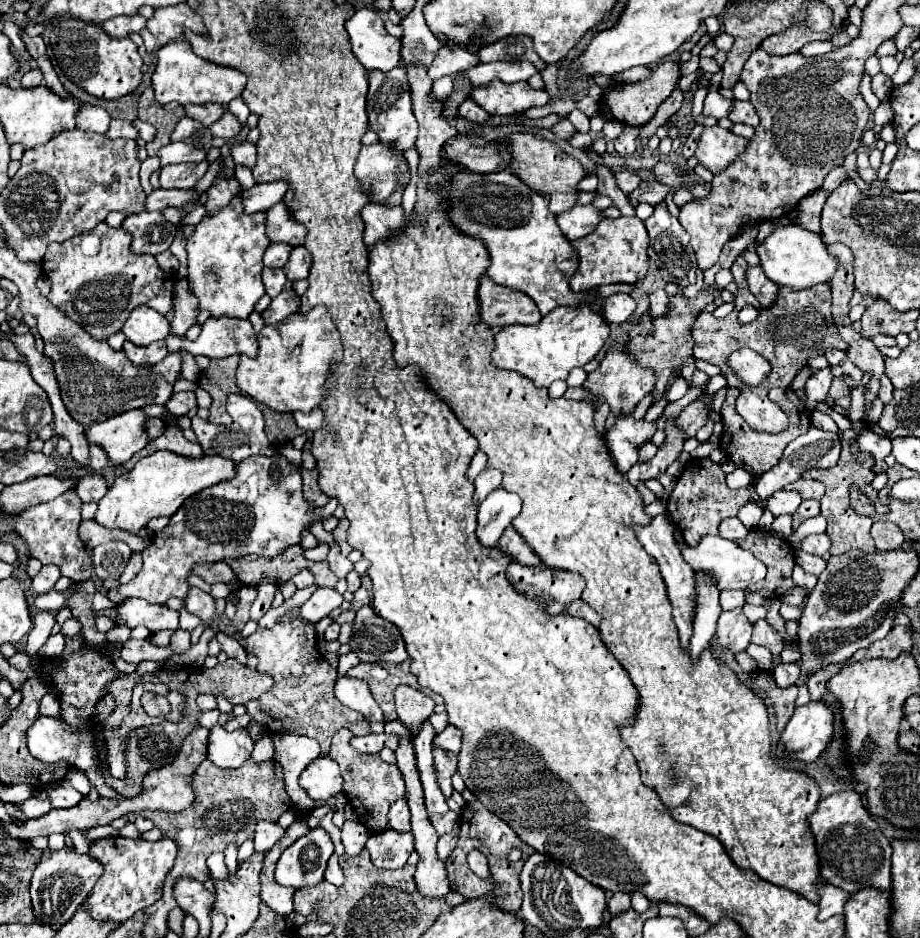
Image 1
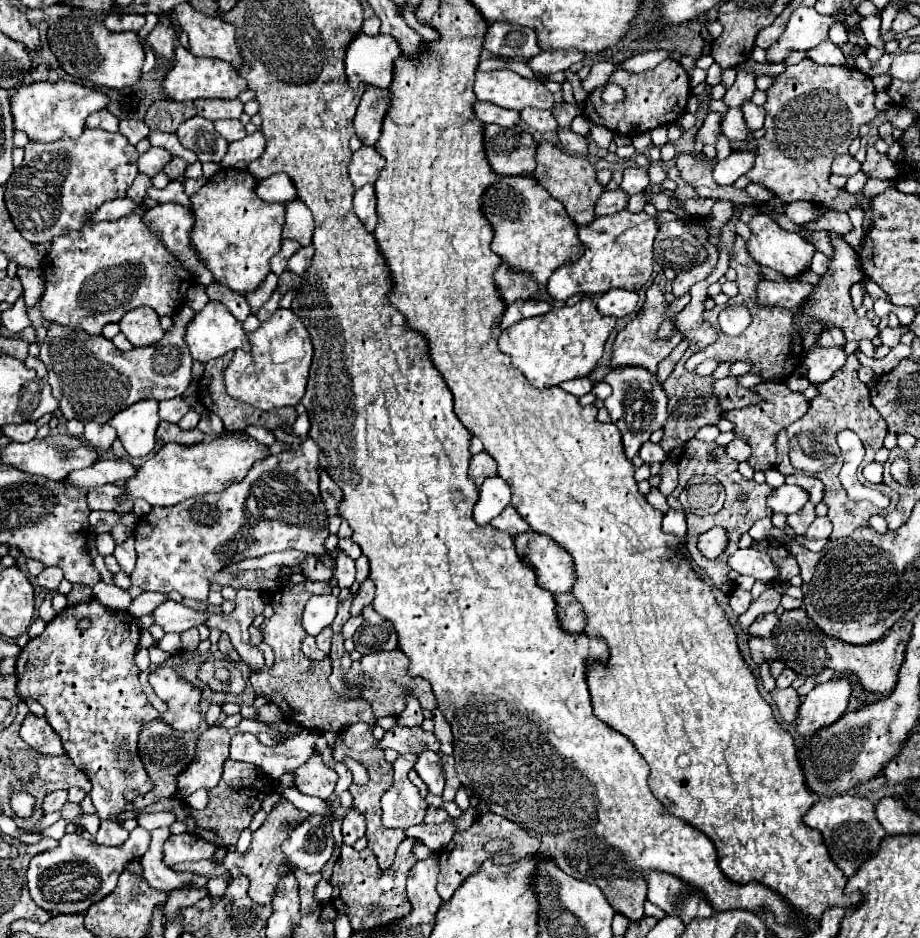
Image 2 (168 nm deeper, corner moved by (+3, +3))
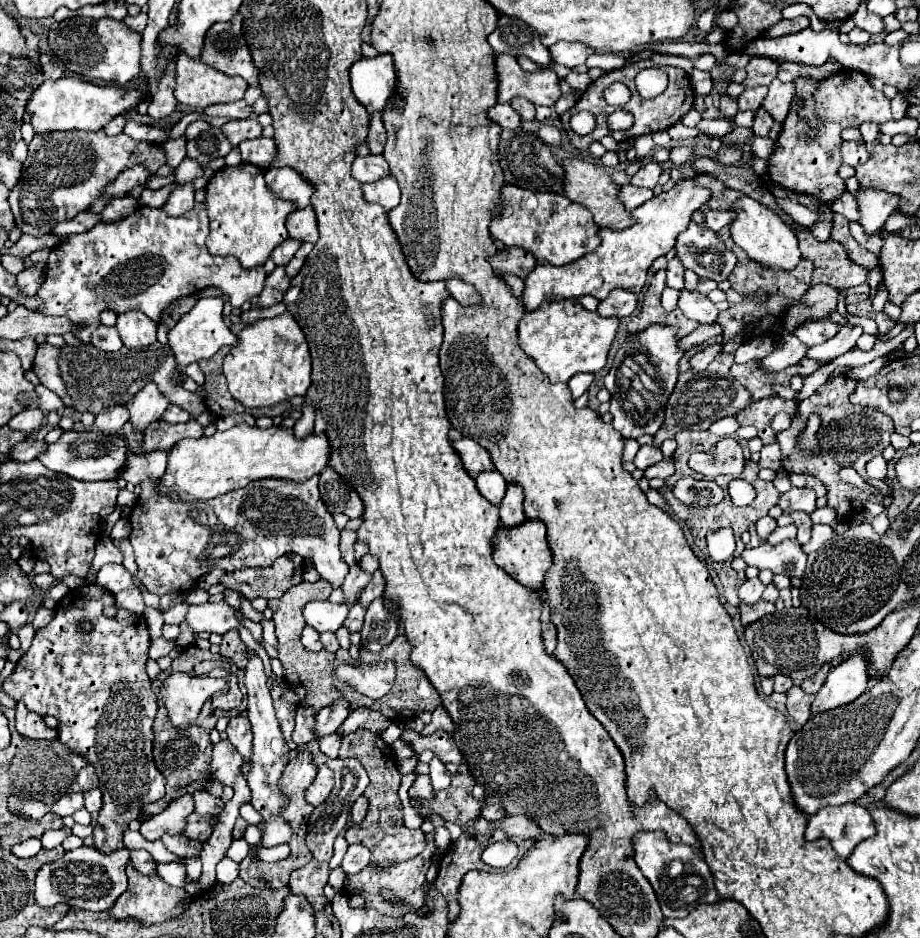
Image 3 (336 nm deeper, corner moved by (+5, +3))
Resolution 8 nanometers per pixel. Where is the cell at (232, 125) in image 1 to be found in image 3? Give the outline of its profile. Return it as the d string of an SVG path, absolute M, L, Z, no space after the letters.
M228 120L222 126L222 132L232 142L232 146L238 146L242 140L260 138L262 136L262 126L256 120Z

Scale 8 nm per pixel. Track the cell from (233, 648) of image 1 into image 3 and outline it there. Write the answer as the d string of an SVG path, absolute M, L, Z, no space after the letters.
M230 630L226 632L226 636L222 636L222 644L220 644L220 656L228 658L230 662L236 664L236 668L244 670L248 666L248 648L246 644L240 640L238 630Z

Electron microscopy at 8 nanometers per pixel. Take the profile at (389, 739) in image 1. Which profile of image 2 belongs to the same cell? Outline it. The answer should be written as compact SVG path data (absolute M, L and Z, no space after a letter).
M394 726L384 734L384 738L376 740L376 748L380 750L392 748L398 754L406 754L406 752L418 754L424 748L432 748L434 752L438 752L438 746L440 744L434 738L434 734L428 734L422 728L402 728L402 726Z

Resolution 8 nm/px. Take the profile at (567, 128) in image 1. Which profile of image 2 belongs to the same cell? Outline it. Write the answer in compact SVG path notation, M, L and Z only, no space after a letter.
M524 108L520 112L520 118L534 130L538 132L550 132L550 130L556 130L558 124L556 124L556 118L552 116L550 110L534 110L534 108Z

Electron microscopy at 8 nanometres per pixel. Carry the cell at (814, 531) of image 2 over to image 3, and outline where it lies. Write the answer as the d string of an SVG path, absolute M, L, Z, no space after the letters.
M824 506L824 508L814 510L814 512L810 514L810 518L812 518L812 522L816 522L816 524L832 524L832 522L838 518L838 512L836 512L834 508L830 508L830 506Z

